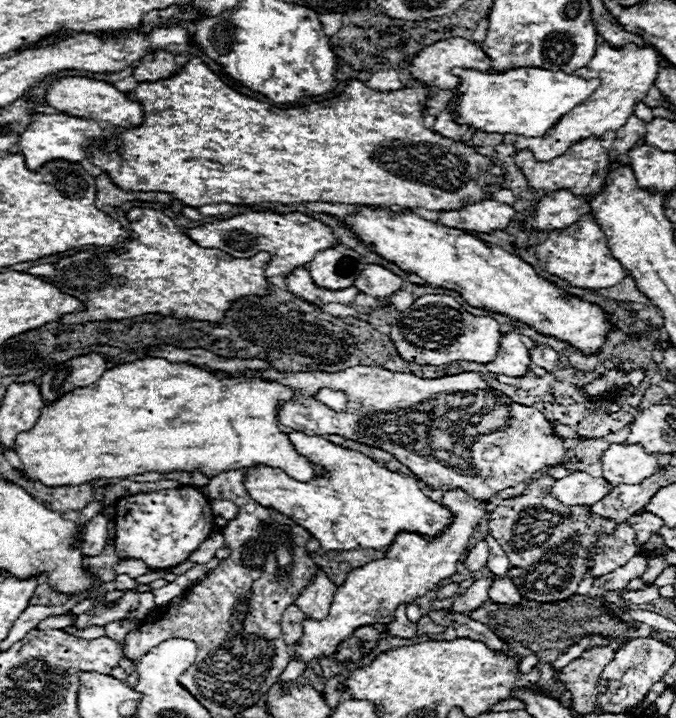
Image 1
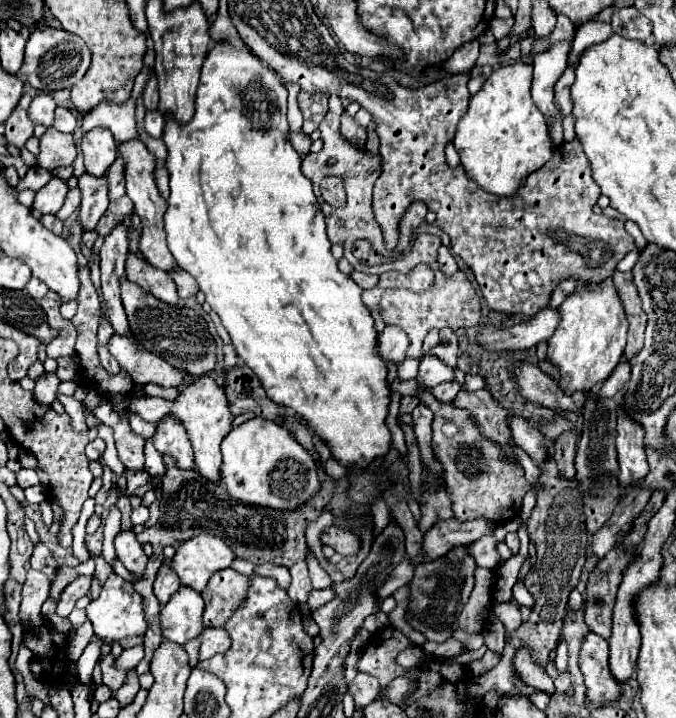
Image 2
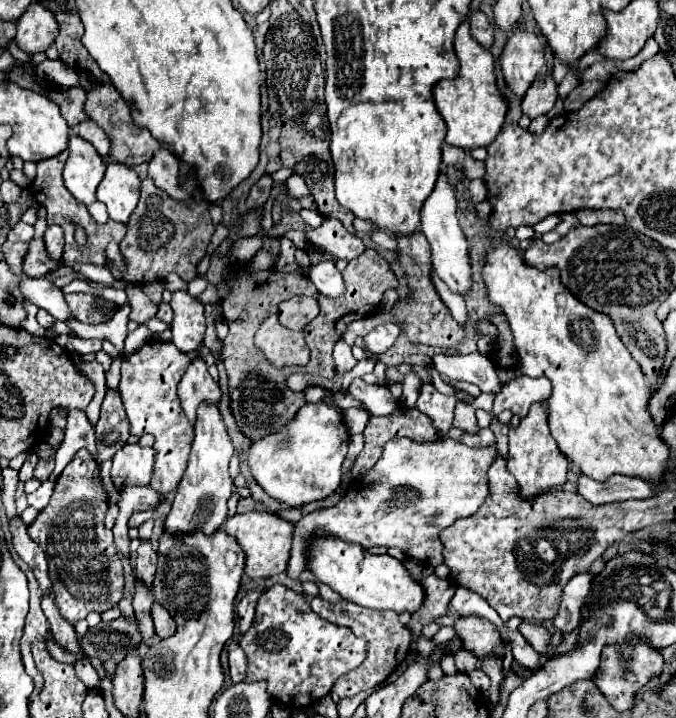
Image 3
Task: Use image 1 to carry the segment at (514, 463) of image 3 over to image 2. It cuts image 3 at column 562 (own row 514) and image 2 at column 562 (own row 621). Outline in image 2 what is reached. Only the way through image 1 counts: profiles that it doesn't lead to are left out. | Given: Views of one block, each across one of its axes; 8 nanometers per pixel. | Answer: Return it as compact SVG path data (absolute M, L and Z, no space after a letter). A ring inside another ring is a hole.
M612 278L602 284L588 284L588 288L578 288L576 294L562 302L562 324L548 340L548 362L558 368L560 378L558 388L572 396L592 390L598 382L604 382L616 364L620 362L622 350L626 346L626 314L618 300L618 292Z

